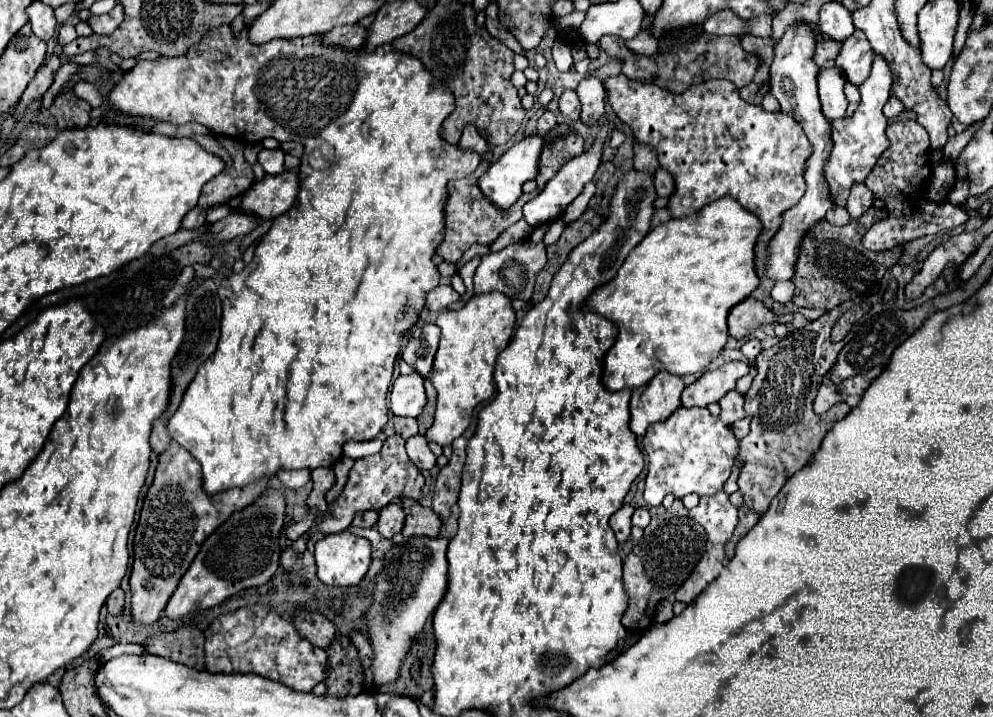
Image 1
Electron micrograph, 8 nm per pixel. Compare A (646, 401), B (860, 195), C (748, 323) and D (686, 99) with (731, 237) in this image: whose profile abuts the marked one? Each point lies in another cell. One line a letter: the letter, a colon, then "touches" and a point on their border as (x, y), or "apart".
A: touches (656, 374)
B: apart
C: touches (729, 311)
D: touches (737, 202)

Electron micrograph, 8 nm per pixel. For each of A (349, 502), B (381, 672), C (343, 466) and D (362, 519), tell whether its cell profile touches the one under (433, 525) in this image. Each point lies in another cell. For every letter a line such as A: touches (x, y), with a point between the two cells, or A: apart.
A: touches (409, 497)
B: touches (423, 535)
C: apart
D: apart

